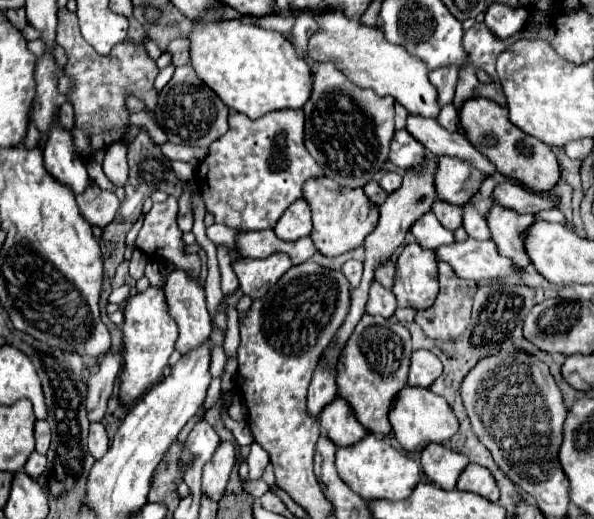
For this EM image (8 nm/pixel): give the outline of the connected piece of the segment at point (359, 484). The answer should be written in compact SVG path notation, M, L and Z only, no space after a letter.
M367 434L351 446L337 448L337 470L341 480L345 480L345 484L349 484L349 488L365 500L403 500L419 482L417 462L413 462L387 442L377 440L375 434Z

